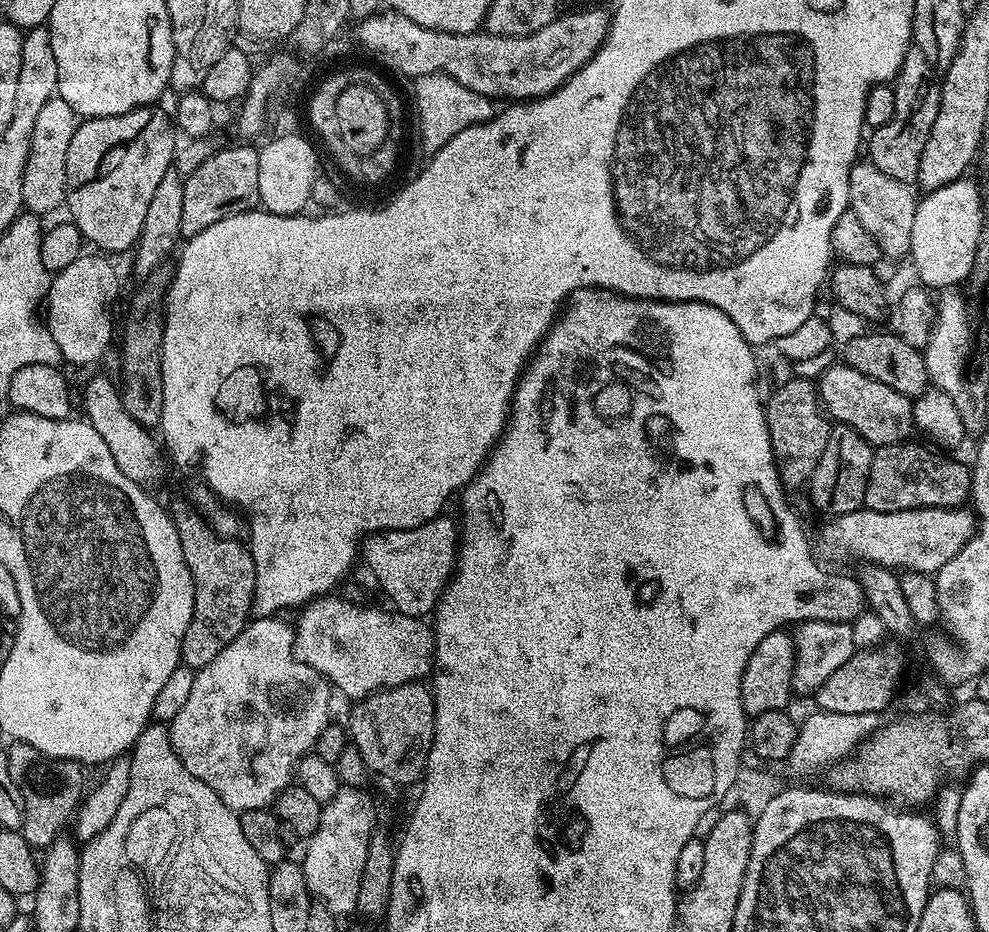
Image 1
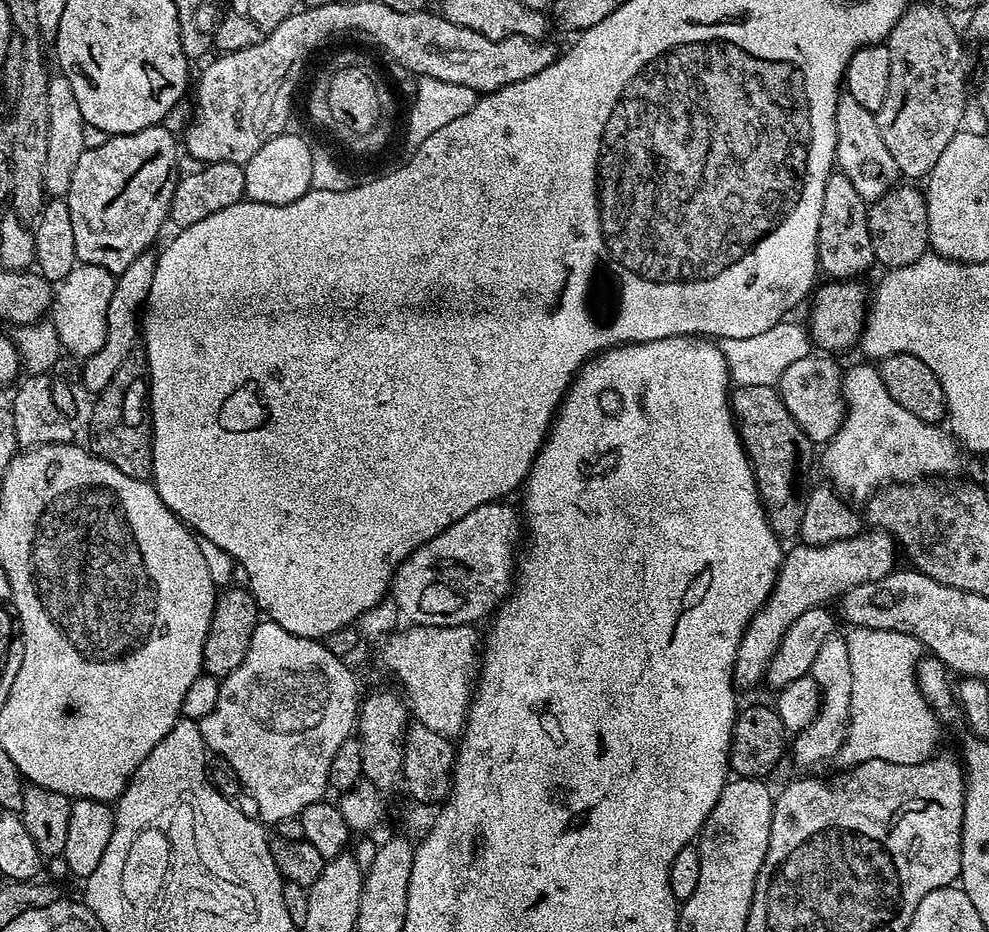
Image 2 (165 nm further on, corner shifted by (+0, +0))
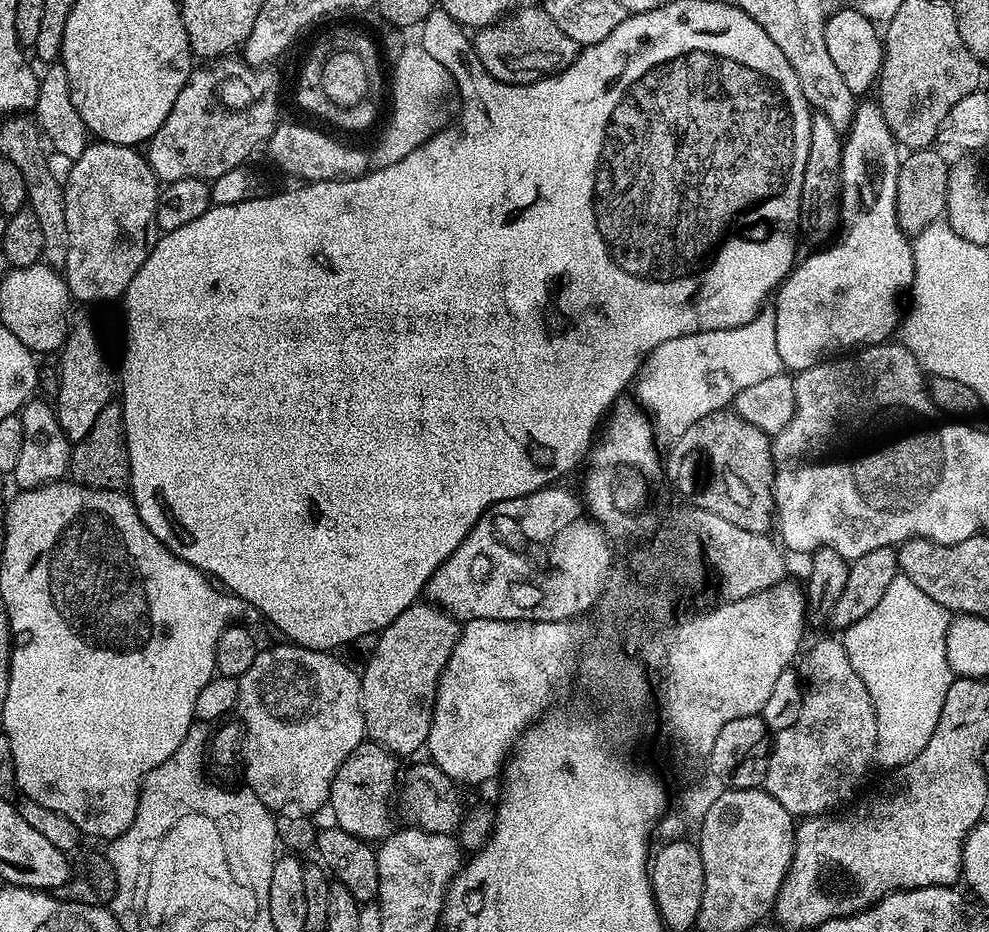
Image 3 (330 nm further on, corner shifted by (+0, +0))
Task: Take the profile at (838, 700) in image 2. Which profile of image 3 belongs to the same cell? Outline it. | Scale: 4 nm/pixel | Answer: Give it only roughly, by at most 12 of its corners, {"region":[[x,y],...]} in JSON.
{"region":[[843,643],[798,664],[798,722],[762,785],[794,818],[856,792],[878,757],[874,702]]}

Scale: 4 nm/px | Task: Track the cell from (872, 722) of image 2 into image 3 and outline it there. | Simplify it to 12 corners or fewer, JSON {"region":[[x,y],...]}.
{"region":[[898,574],[842,643],[876,754],[914,762],[954,679],[950,613]]}

